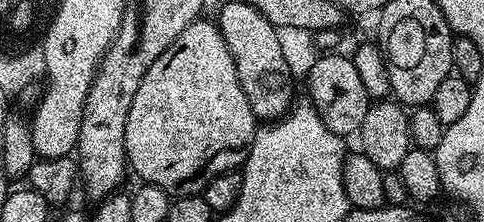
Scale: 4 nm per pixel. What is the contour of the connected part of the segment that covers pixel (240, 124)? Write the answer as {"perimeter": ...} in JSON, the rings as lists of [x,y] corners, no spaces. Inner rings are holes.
{"perimeter":[[[205,19],[194,20],[191,26],[187,26],[187,30],[183,30],[183,34],[179,34],[179,38],[175,38],[175,42],[171,42],[171,46],[167,46],[167,50],[163,50],[163,54],[159,54],[159,58],[155,58],[151,70],[147,70],[147,74],[143,74],[143,82],[139,86],[139,91],[135,93],[135,102],[131,102],[131,110],[127,114],[125,159],[132,175],[134,172],[139,178],[138,181],[159,186],[173,198],[204,193],[207,185],[219,174],[240,169],[249,153],[249,143],[253,140],[253,133],[259,127],[251,106],[247,102],[247,94],[243,94],[243,90],[239,86],[237,67],[231,58],[231,50],[227,50],[227,42],[223,38],[221,29],[214,21],[212,24],[211,21]]]}

